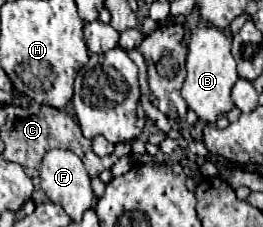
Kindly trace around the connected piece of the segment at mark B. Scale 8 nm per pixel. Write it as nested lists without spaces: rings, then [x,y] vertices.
[[[197,27],[191,33],[189,55],[187,55],[187,79],[183,85],[183,99],[189,109],[195,111],[199,121],[215,123],[219,115],[225,115],[233,109],[231,89],[239,79],[235,69],[235,59],[231,55],[231,39],[217,27]]]

